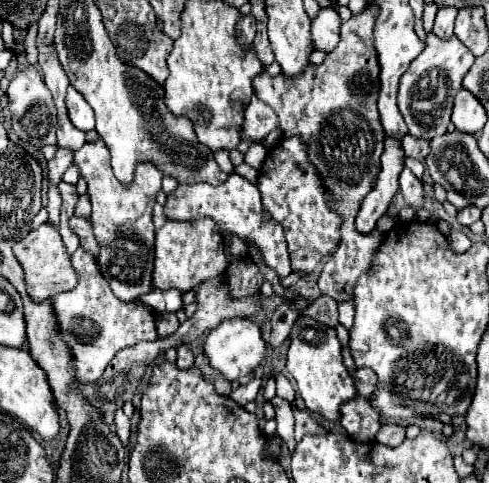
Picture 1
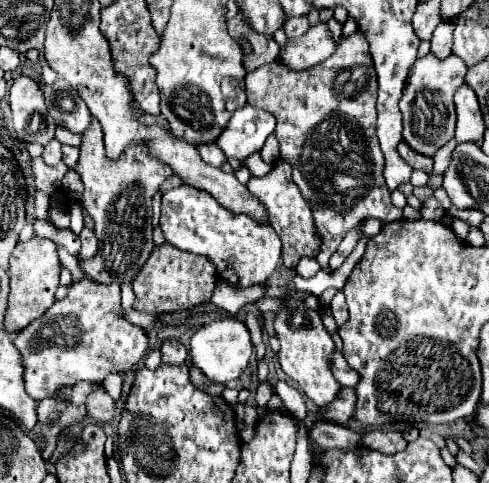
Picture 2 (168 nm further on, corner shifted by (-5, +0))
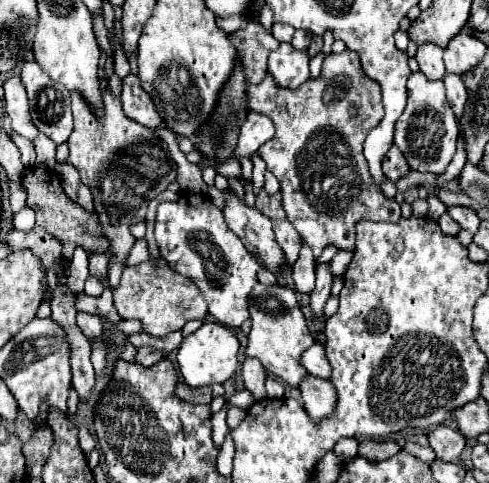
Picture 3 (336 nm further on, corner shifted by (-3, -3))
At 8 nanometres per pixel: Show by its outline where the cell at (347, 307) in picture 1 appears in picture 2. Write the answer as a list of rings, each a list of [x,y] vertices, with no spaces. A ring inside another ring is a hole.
[[[336,291],[330,307],[332,307],[332,315],[334,315],[336,323],[344,325],[348,321],[348,305],[346,305],[346,299],[344,299],[344,291]]]

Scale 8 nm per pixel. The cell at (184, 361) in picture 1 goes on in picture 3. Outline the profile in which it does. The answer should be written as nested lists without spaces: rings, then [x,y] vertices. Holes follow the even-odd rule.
[[[142,346],[142,348],[136,348],[136,362],[150,368],[154,364],[158,364],[162,360],[162,352],[156,350],[156,348],[150,348],[150,346]]]

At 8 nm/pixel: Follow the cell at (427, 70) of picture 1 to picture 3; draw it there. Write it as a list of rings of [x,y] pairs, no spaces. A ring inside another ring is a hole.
[[[422,72],[410,74],[408,104],[404,114],[398,118],[394,132],[394,144],[402,150],[410,170],[430,172],[436,176],[442,174],[456,152],[456,140],[458,140],[458,124],[454,112],[446,102],[446,90],[442,80],[436,82],[426,80],[422,78]]]

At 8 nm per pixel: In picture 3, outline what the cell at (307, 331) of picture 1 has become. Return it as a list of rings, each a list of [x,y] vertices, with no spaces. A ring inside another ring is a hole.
[[[258,284],[250,292],[250,320],[252,320],[252,330],[248,334],[248,346],[246,346],[246,356],[254,356],[262,362],[266,372],[278,376],[286,384],[298,388],[300,380],[308,374],[300,364],[298,358],[300,354],[314,344],[314,338],[308,334],[306,318],[302,310],[298,308],[296,294],[294,290],[274,284],[274,286],[264,286]]]

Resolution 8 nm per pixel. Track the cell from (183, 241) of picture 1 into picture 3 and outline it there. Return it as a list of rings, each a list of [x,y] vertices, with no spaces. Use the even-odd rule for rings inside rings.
[[[160,258],[154,266],[152,262],[142,262],[132,268],[124,268],[120,286],[114,290],[114,308],[120,318],[132,318],[142,322],[142,332],[164,338],[174,330],[182,330],[188,320],[202,320],[206,310],[206,300],[190,278],[174,274],[168,264]]]

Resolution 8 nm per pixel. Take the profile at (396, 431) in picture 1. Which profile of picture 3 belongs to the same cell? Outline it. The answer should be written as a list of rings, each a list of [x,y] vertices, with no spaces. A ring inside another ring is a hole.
[[[362,440],[360,442],[360,450],[358,454],[372,460],[372,462],[378,462],[378,460],[386,460],[386,458],[392,458],[396,452],[400,450],[400,446],[396,442],[382,442],[382,440]]]

